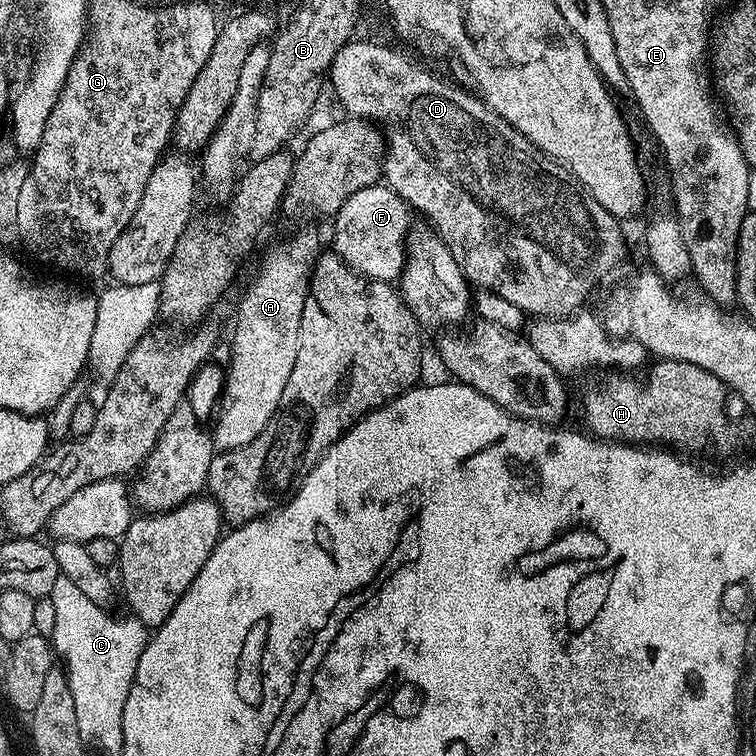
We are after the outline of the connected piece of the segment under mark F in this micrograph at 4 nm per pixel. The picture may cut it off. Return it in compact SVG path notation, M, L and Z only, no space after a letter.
M383 183L350 194L335 212L336 225L332 228L332 244L337 256L354 271L370 280L395 281L404 268L406 241L410 231L410 209L407 202Z

